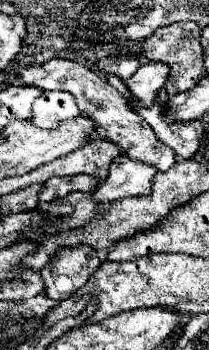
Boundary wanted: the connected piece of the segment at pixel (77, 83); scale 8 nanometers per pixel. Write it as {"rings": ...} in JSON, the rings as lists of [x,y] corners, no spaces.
{"rings":[[[53,58],[41,66],[27,66],[21,72],[21,78],[25,84],[37,86],[41,90],[65,90],[65,92],[73,94],[77,98],[77,106],[79,106],[81,114],[89,116],[95,122],[97,134],[103,140],[109,140],[109,142],[115,142],[117,146],[121,146],[129,158],[155,166],[161,172],[169,170],[169,166],[175,164],[173,150],[169,150],[169,146],[159,142],[157,136],[153,134],[153,130],[149,128],[149,124],[137,112],[129,110],[129,104],[125,102],[125,98],[113,86],[109,86],[105,82],[105,78],[101,78],[97,72],[87,68],[83,62]]]}

